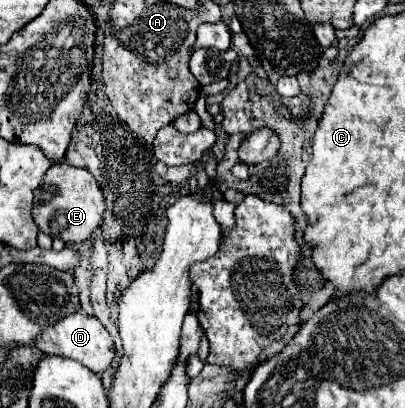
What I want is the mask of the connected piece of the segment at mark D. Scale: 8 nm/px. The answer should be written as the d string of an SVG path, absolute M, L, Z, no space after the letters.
M84 312L70 314L68 318L62 318L60 322L52 324L52 326L46 326L40 332L40 338L36 338L34 344L44 354L56 354L56 356L62 356L62 358L72 358L72 360L84 364L86 368L90 368L96 374L102 374L110 366L110 362L116 354L114 342L110 338L108 330L102 326L102 322L94 316L84 314Z

